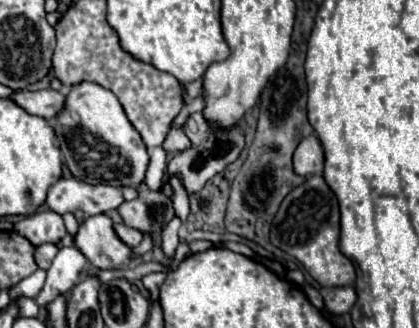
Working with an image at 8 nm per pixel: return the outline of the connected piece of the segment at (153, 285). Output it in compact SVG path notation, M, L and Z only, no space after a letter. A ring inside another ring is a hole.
M153 272L153 274L147 274L147 276L143 278L143 286L147 288L147 292L149 292L149 296L151 296L153 302L155 302L157 296L159 296L159 288L161 288L163 280L165 280L165 274L161 274L161 272Z

